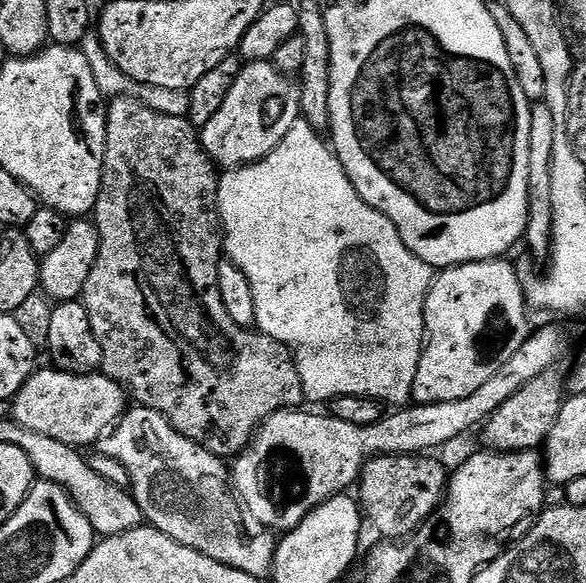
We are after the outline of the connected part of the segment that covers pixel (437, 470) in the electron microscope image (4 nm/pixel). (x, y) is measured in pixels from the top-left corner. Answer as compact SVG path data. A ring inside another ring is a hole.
M426 454L373 455L357 480L357 495L366 518L387 541L402 541L412 535L444 502L449 471Z

